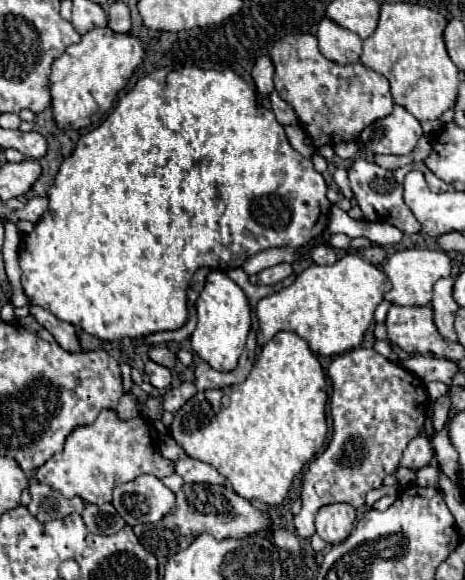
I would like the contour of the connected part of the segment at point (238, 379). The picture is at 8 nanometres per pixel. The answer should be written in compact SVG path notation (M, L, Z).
M250 331L248 335L248 343L244 347L244 353L240 355L238 367L230 373L220 373L216 369L212 369L208 363L200 361L194 369L194 385L198 391L210 391L210 389L224 389L236 383L242 383L256 359L256 331Z

